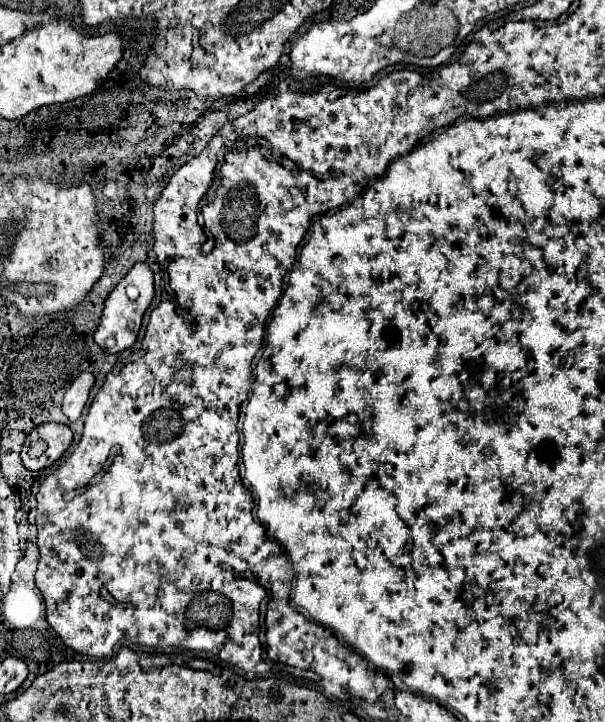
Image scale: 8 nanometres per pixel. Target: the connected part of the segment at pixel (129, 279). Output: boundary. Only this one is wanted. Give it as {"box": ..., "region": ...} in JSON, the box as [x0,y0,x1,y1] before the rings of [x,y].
{"box":[94,263,154,353],"region":[[[134,263],[134,267],[128,271],[128,275],[114,287],[114,291],[104,301],[104,311],[100,325],[94,331],[94,341],[108,353],[120,353],[134,345],[144,311],[148,309],[150,301],[154,297],[154,283],[152,283],[152,271],[146,263]]]}

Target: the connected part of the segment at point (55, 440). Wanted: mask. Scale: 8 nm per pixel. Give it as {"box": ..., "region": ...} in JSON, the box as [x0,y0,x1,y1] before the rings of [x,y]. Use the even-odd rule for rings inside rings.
{"box":[22,423,72,471],"region":[[[42,423],[42,425],[38,425],[34,431],[30,431],[26,435],[26,443],[22,447],[24,467],[30,469],[30,471],[38,471],[38,469],[50,467],[56,459],[62,457],[62,453],[70,447],[70,443],[72,443],[72,431],[70,431],[68,425],[62,425],[62,423]],[[36,437],[44,439],[48,443],[48,449],[38,459],[30,459],[26,455],[26,449],[28,449],[30,441],[34,441]]]}

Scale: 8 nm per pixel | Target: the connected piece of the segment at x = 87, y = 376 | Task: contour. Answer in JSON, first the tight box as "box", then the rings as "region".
{"box":[62,373,94,421],"region":[[[80,373],[72,385],[68,387],[66,395],[64,395],[64,403],[62,403],[62,413],[70,419],[76,421],[82,415],[82,409],[88,401],[88,393],[94,385],[94,375],[92,373]]]}

